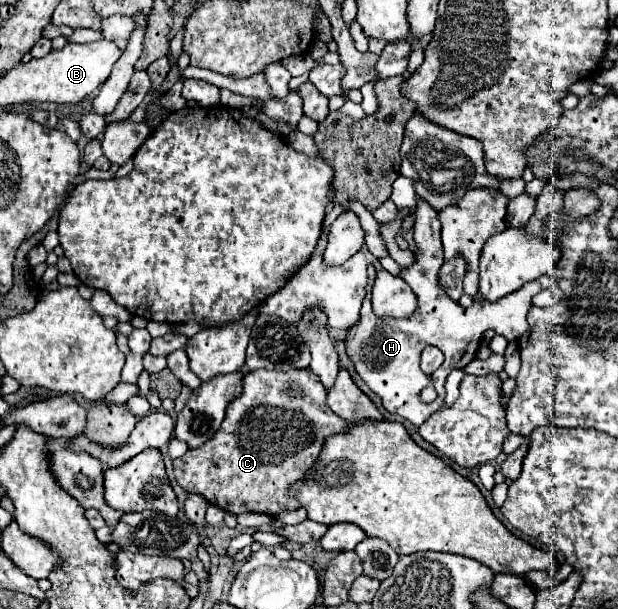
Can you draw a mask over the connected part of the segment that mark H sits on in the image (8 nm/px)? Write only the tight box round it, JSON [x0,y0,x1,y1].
[345,198,555,426]

